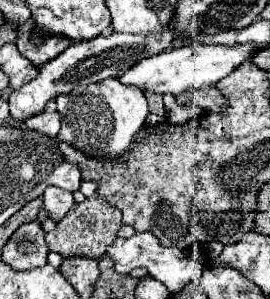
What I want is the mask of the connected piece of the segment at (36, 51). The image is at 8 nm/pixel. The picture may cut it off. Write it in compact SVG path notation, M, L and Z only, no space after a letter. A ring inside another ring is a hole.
M27 20L25 24L19 26L19 38L17 38L17 46L19 46L19 52L37 68L41 64L45 64L47 60L53 60L55 56L59 56L67 46L69 46L69 40L67 38L53 38L53 36L45 36L45 38L39 38L37 42L31 42L29 40L29 34L27 32L31 30L31 20Z

